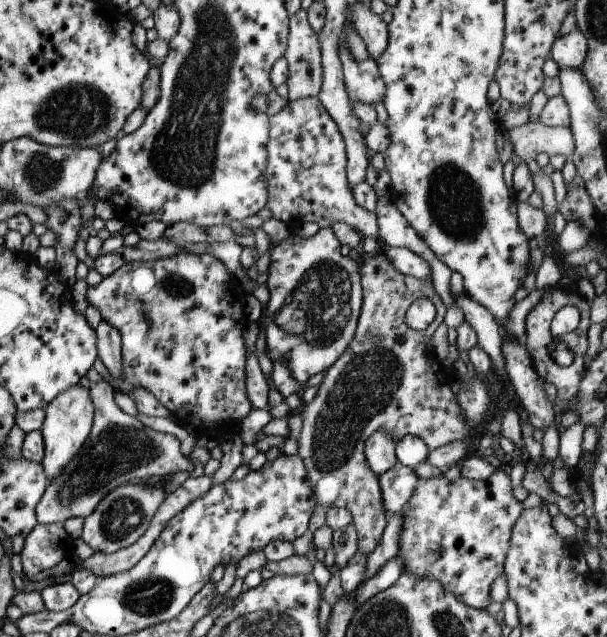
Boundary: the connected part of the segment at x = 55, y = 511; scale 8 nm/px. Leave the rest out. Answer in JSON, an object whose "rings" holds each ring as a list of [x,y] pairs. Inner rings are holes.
{"rings":[[[104,379],[89,388],[94,413],[88,437],[79,450],[62,466],[62,469],[46,481],[44,491],[35,505],[37,522],[42,525],[61,523],[68,519],[88,517],[97,503],[114,488],[129,483],[143,484],[153,476],[169,476],[179,471],[191,471],[189,457],[184,457],[179,451],[179,441],[171,433],[162,433],[144,426],[135,416],[127,415],[114,401],[114,390]]]}

